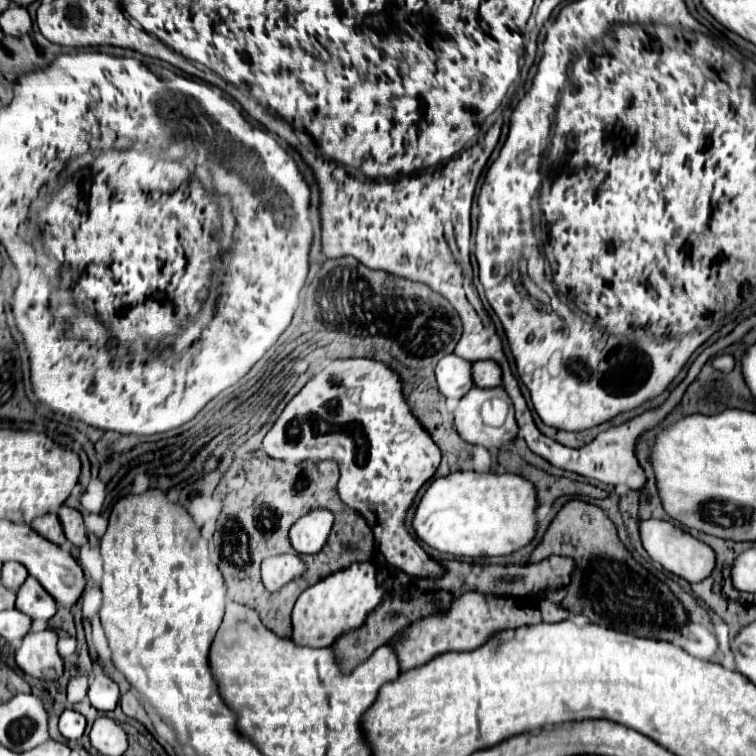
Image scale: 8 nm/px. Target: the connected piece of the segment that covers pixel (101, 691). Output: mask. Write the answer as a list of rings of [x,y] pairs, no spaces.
[[[96,673],[94,679],[90,681],[90,689],[88,689],[88,699],[92,703],[92,707],[96,707],[102,713],[114,711],[114,707],[118,705],[118,685],[104,673]]]

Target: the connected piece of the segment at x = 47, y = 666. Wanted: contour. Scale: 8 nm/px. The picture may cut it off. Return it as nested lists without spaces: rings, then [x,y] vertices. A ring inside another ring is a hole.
[[[52,629],[28,633],[16,651],[18,667],[42,681],[56,681],[64,673],[64,661],[56,649],[58,635]]]

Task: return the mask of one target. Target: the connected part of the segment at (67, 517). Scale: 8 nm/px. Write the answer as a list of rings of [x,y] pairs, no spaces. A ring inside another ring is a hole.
[[[62,505],[60,511],[58,511],[58,517],[60,517],[60,521],[62,521],[66,539],[68,539],[72,545],[76,545],[76,547],[88,545],[88,537],[86,537],[86,531],[84,531],[84,521],[82,521],[82,513],[80,513],[80,511]]]

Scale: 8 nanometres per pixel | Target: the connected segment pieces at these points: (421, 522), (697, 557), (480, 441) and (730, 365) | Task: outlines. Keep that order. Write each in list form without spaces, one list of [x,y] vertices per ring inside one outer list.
[[[456,471],[446,477],[436,479],[424,493],[420,507],[414,517],[414,531],[430,549],[438,553],[450,553],[454,557],[494,557],[510,555],[526,547],[538,529],[536,521],[538,493],[534,483],[516,473],[476,473],[476,471]]]
[[[648,519],[640,523],[640,535],[642,535],[642,545],[648,551],[648,555],[652,557],[652,561],[660,563],[664,569],[668,569],[670,573],[690,581],[690,583],[700,583],[706,577],[710,577],[710,573],[716,567],[716,553],[710,545],[702,543],[700,539],[692,537],[688,531],[668,523],[668,521],[656,521],[656,519]]]
[[[474,387],[468,395],[464,395],[454,411],[454,425],[458,435],[472,445],[482,445],[488,451],[496,453],[508,441],[514,441],[518,435],[518,424],[515,419],[513,404],[502,387],[496,389],[478,389]]]
[[[718,355],[716,359],[712,359],[712,365],[714,365],[714,369],[718,369],[718,371],[730,373],[730,371],[734,369],[736,361],[734,361],[734,357],[732,357],[732,355]]]

